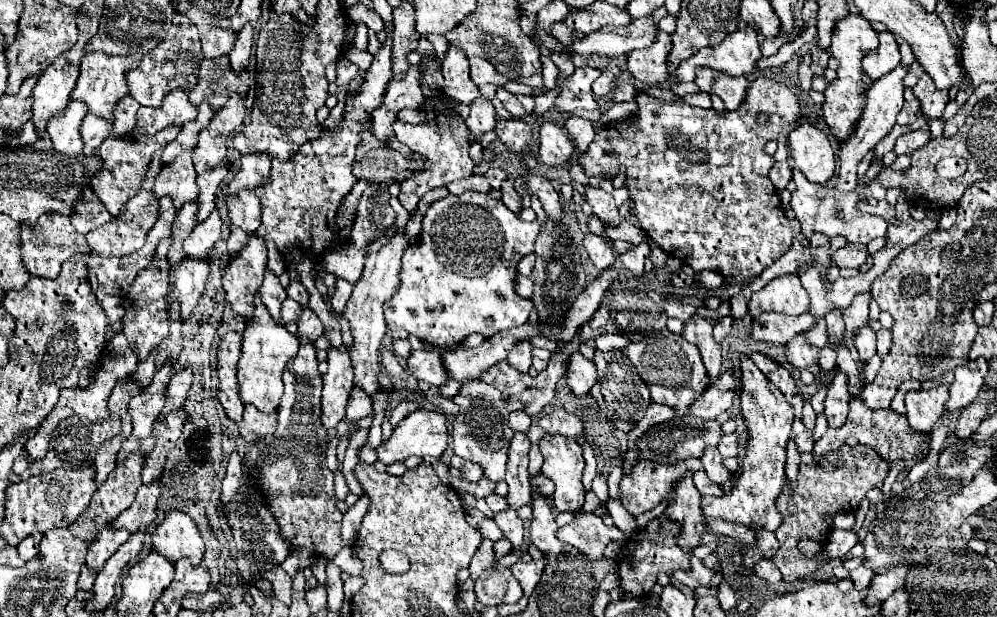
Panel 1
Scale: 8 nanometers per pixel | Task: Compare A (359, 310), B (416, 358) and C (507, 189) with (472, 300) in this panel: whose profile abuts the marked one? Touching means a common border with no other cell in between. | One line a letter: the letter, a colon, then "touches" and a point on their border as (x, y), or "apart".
A: touches (395, 290)
B: touches (434, 346)
C: touches (507, 208)

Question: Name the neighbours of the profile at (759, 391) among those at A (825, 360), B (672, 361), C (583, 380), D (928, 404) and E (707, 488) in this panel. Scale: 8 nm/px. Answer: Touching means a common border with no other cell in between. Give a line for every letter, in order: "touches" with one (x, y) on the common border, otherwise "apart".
A: apart
B: apart
C: apart
D: apart
E: touches (713, 496)

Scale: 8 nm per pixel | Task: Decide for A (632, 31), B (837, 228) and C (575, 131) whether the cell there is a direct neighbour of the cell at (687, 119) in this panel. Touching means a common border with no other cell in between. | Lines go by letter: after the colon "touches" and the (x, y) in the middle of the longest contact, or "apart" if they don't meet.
A: apart
B: touches (799, 223)
C: touches (588, 145)

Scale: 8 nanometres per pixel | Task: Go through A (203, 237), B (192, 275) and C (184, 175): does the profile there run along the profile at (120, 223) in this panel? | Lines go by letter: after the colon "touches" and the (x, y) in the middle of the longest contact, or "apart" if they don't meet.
A: apart
B: apart
C: touches (154, 183)

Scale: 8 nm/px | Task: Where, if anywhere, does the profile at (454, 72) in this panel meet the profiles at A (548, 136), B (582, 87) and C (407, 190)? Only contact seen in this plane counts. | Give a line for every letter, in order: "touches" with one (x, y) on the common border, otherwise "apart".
A: apart
B: apart
C: touches (446, 94)

